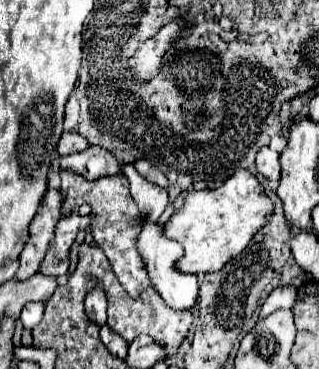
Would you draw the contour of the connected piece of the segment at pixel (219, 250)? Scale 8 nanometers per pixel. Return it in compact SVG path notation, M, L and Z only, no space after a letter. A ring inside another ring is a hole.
M237 170L219 188L189 192L181 210L175 210L163 226L163 234L177 240L185 250L175 268L185 274L209 274L221 270L231 258L245 250L253 234L265 226L265 216L271 214L271 210L271 200L261 190L257 178L247 170Z

